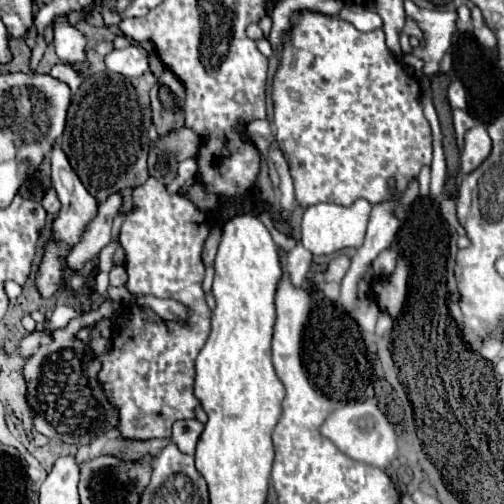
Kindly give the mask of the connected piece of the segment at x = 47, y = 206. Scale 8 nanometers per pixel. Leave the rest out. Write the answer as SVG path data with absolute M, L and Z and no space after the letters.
M54 188L48 190L48 194L46 194L44 200L42 200L42 206L44 206L44 210L46 210L48 214L52 214L52 216L56 216L56 214L60 212L60 200L58 200Z

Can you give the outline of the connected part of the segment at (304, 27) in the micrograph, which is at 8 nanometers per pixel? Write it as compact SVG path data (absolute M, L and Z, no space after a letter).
M294 12L272 80L272 102L274 138L288 162L296 200L304 210L320 202L350 206L358 198L370 204L400 200L422 166L432 164L432 130L422 114L418 78L410 76L392 56L382 30L364 34L340 16Z

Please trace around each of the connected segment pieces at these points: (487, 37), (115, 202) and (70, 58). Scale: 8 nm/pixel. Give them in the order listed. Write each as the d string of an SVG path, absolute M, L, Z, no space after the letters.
M472 6L472 22L474 22L474 36L478 38L478 42L486 48L496 48L496 34L486 26L482 12L476 6Z
M112 194L104 204L98 206L98 214L90 220L86 226L82 240L76 242L70 248L70 254L66 256L66 266L68 270L82 270L94 256L100 254L100 250L110 244L110 230L112 230L112 220L118 214L122 200L120 194Z
M60 14L54 18L52 32L54 32L54 48L60 62L68 64L72 70L76 70L82 76L82 68L90 66L86 56L84 34L68 22L66 14Z

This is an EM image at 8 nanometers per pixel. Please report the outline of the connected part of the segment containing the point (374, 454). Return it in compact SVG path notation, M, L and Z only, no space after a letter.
M370 398L366 402L356 402L338 408L332 412L324 424L322 424L322 434L330 438L338 450L342 450L346 456L350 456L356 462L364 462L370 466L376 466L380 470L388 468L398 452L398 442L396 442L396 432L388 418L382 414L382 410L376 404L376 398Z

